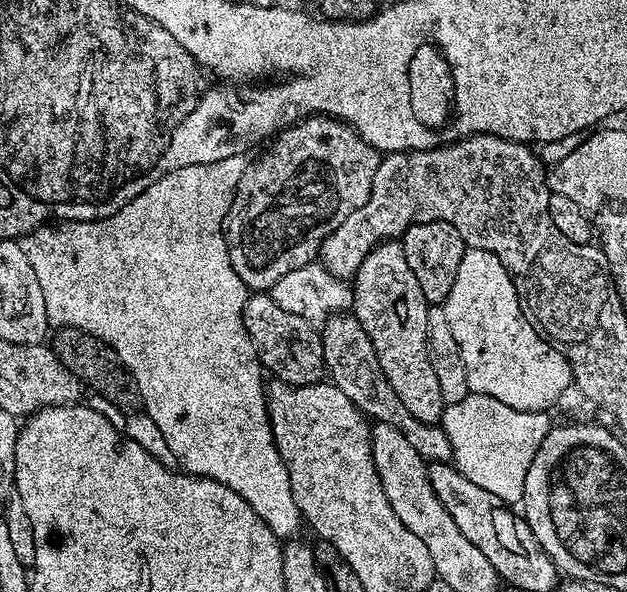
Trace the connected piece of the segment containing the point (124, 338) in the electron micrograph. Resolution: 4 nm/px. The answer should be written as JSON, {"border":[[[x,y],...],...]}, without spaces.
{"border":[[[245,154],[227,156],[227,160],[215,160],[215,164],[191,164],[191,168],[178,168],[167,176],[155,180],[151,188],[139,192],[135,200],[123,204],[119,212],[106,218],[95,218],[92,222],[58,221],[32,230],[20,239],[24,255],[36,273],[36,279],[43,290],[47,316],[54,327],[74,326],[99,340],[103,340],[119,356],[122,366],[133,375],[133,379],[142,391],[147,392],[147,412],[159,428],[163,428],[163,436],[167,440],[167,448],[175,456],[177,466],[184,473],[195,474],[199,478],[210,478],[219,484],[227,484],[231,492],[239,492],[255,512],[267,524],[267,528],[276,530],[278,538],[289,540],[297,529],[302,529],[303,519],[295,504],[295,496],[291,496],[291,480],[289,468],[279,456],[277,445],[273,439],[273,429],[269,423],[269,403],[267,401],[267,382],[261,379],[263,367],[257,358],[255,348],[247,336],[247,328],[243,320],[243,310],[247,297],[247,288],[243,280],[233,271],[229,259],[229,246],[225,242],[223,227],[229,217],[229,209],[233,203],[233,193],[237,190],[239,180],[243,180],[243,172],[247,165]]]}

